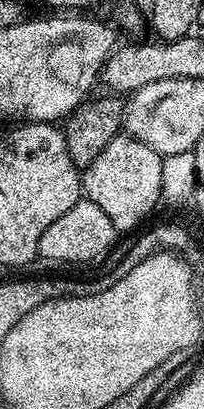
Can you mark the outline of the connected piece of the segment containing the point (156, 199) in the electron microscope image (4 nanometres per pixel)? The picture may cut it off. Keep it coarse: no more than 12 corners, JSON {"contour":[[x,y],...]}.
{"contour":[[119,134],[81,173],[115,233],[162,200],[162,159]]}

